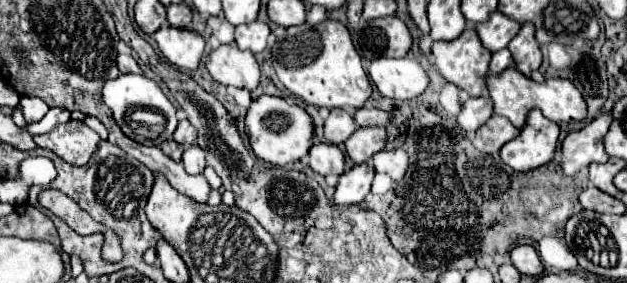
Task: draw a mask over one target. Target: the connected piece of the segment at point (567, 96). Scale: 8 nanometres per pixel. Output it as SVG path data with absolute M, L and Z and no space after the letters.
M508 68L498 76L488 76L486 78L488 84L488 94L494 100L494 114L506 116L516 128L522 128L528 112L532 108L540 108L542 114L550 120L550 122L582 122L586 118L586 102L584 96L580 94L580 90L570 82L570 80L562 80L562 78L550 78L546 82L534 82L532 78L524 76L520 70L516 68Z

